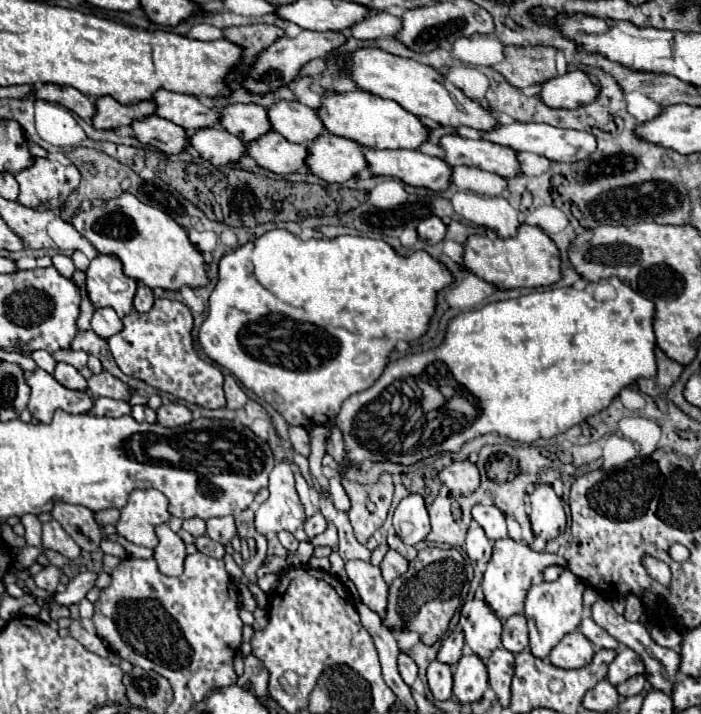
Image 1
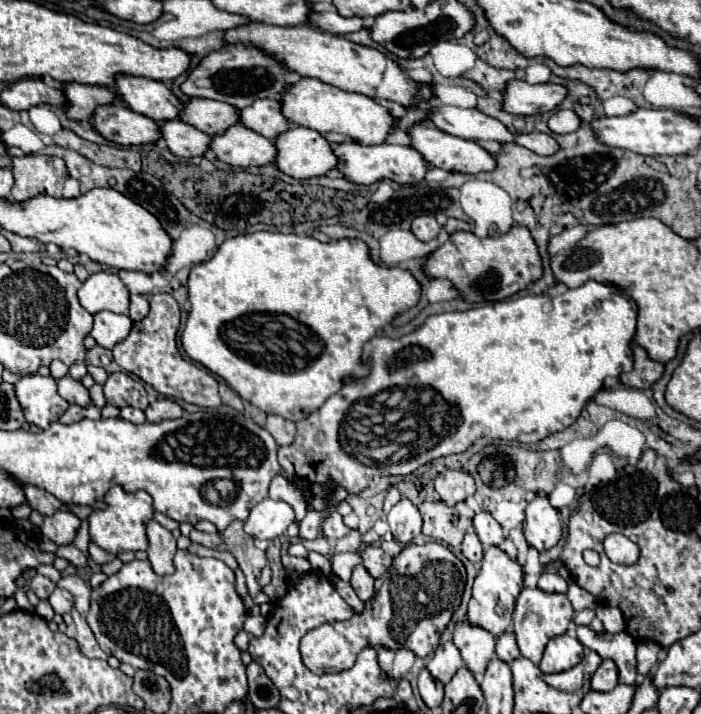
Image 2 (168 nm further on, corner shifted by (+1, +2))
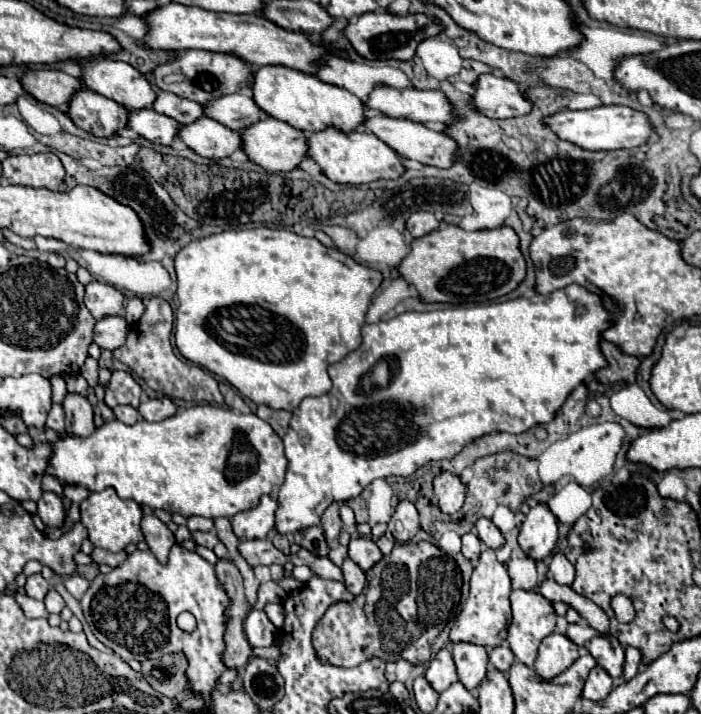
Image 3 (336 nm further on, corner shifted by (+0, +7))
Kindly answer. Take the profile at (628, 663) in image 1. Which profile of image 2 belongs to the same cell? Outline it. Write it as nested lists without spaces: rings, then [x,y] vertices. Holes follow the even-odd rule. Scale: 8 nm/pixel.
[[[603,660],[599,670],[591,678],[591,690],[609,692],[617,686],[617,666],[611,660]]]

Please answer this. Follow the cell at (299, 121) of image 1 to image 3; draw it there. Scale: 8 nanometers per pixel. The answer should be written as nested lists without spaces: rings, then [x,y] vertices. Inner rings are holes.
[[[228,95],[228,97],[218,97],[216,101],[208,101],[204,105],[204,113],[222,125],[230,129],[244,131],[250,125],[258,123],[264,117],[264,111],[256,105],[256,101],[248,95]]]

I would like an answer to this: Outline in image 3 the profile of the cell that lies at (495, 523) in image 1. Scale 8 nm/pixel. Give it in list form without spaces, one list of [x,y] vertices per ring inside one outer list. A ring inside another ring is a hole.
[[[480,517],[476,521],[476,529],[478,529],[478,537],[490,547],[490,549],[498,549],[504,545],[504,535],[500,533],[500,529],[492,523],[492,519],[488,517]]]

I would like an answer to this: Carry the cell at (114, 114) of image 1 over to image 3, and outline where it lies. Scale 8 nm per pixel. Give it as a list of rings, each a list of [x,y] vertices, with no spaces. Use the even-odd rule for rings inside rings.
[[[58,69],[26,71],[20,81],[30,95],[34,95],[40,103],[46,103],[50,107],[70,105],[72,95],[84,89],[84,83],[78,77],[72,77]]]

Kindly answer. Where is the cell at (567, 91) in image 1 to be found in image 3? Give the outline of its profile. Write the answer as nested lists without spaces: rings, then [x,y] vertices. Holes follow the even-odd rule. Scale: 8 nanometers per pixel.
[[[486,73],[478,77],[474,87],[476,91],[472,93],[472,101],[486,117],[508,119],[532,111],[532,101],[508,77]]]

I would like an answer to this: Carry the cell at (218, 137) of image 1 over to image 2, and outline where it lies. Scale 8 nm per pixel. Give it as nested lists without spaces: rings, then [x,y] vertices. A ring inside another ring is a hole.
[[[177,118],[159,122],[157,126],[161,132],[161,140],[165,140],[169,152],[175,156],[183,156],[183,158],[201,156],[211,144],[211,136],[203,134],[201,130],[195,130],[195,126],[185,124]]]

